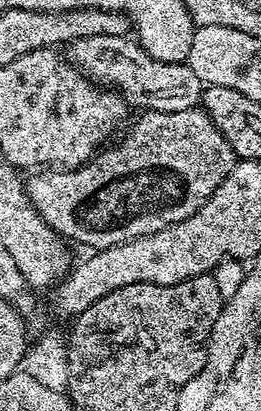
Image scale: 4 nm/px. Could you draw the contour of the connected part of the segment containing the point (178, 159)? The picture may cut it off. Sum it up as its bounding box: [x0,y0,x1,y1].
[27,108,238,251]

